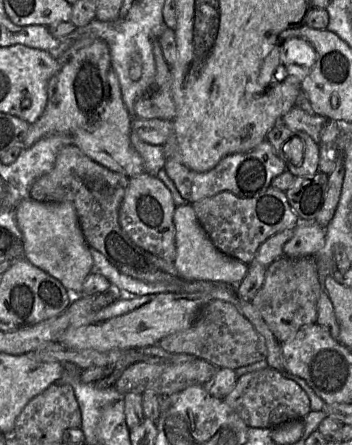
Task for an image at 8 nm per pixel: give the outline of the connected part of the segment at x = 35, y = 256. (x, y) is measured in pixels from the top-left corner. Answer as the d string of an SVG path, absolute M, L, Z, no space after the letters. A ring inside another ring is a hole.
M30 197L17 206L16 222L22 232L24 258L59 280L73 296L80 295L83 282L91 273L93 258L73 204L38 202Z

